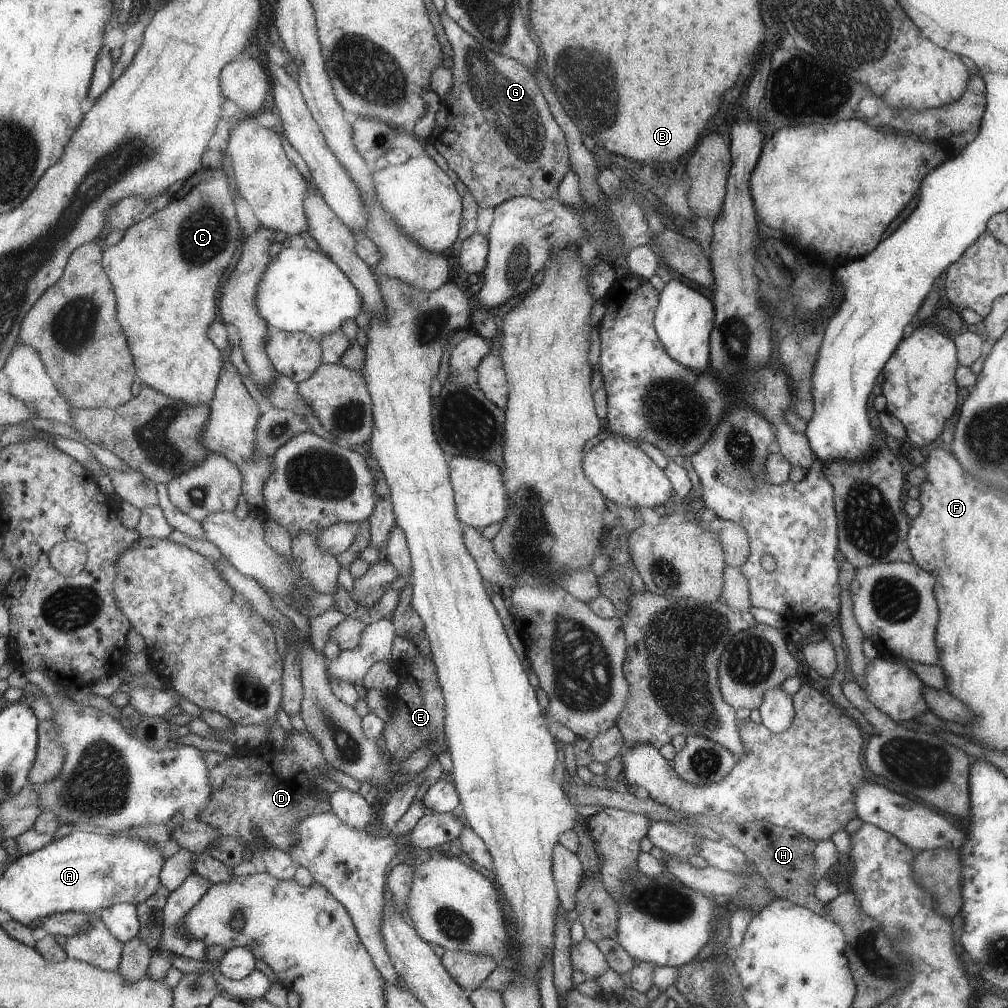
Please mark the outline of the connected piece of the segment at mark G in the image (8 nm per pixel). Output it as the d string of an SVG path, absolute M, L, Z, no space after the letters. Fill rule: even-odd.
M445 12L439 14L447 41L453 50L451 88L440 100L442 113L435 114L428 141L437 146L446 166L455 172L475 199L478 209L495 208L513 197L530 197L543 202L551 190L569 173L567 150L561 126L555 124L549 104L533 74L521 62L487 50L477 39L463 31Z

